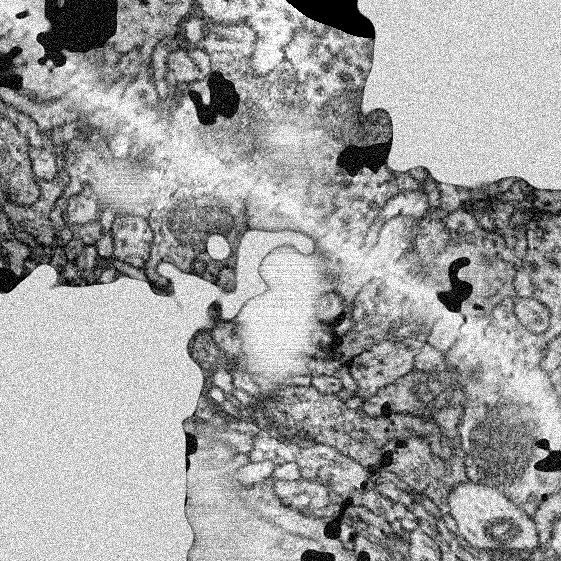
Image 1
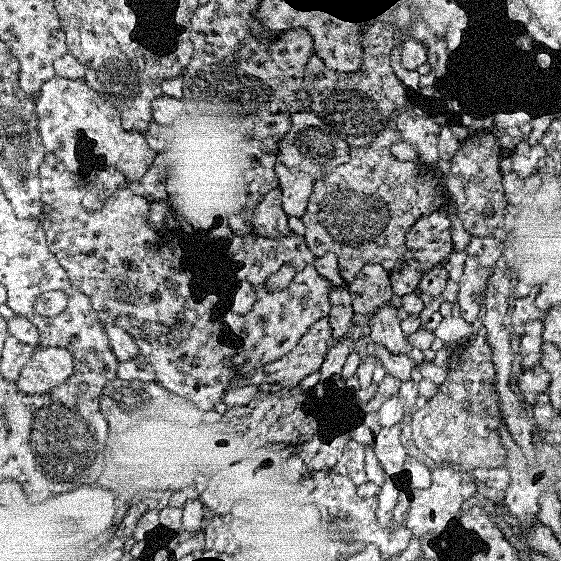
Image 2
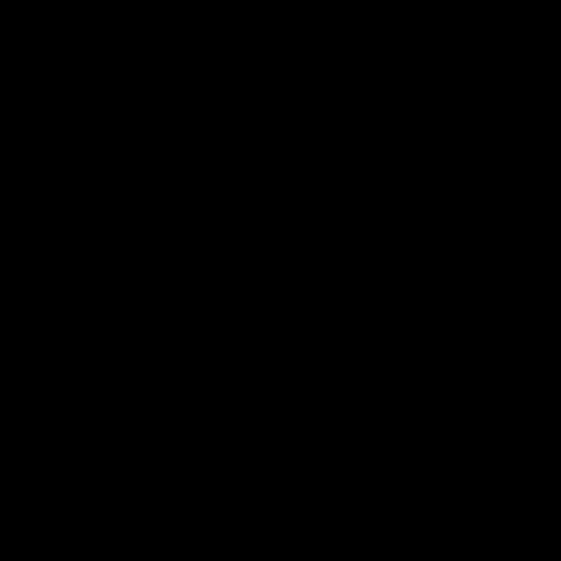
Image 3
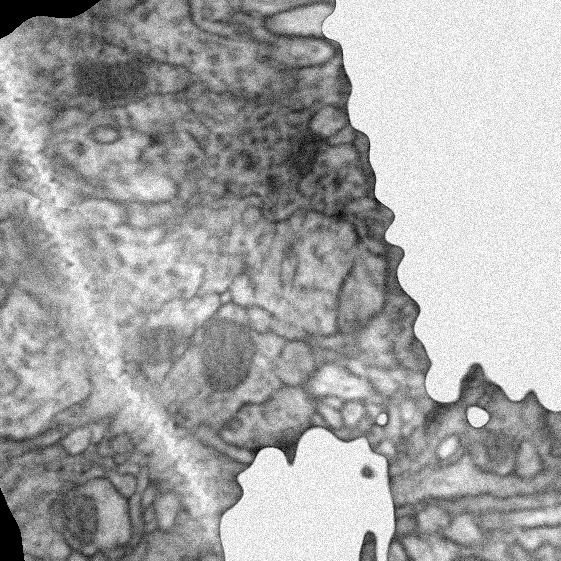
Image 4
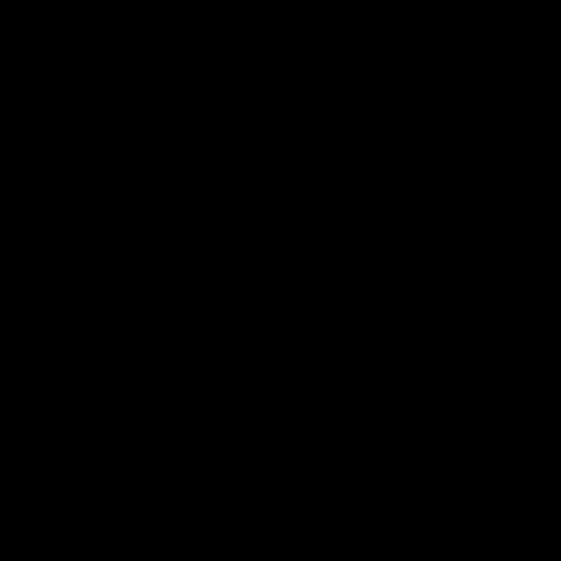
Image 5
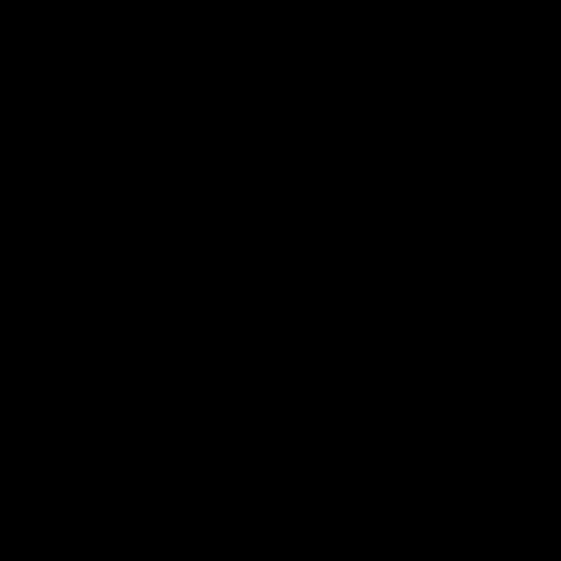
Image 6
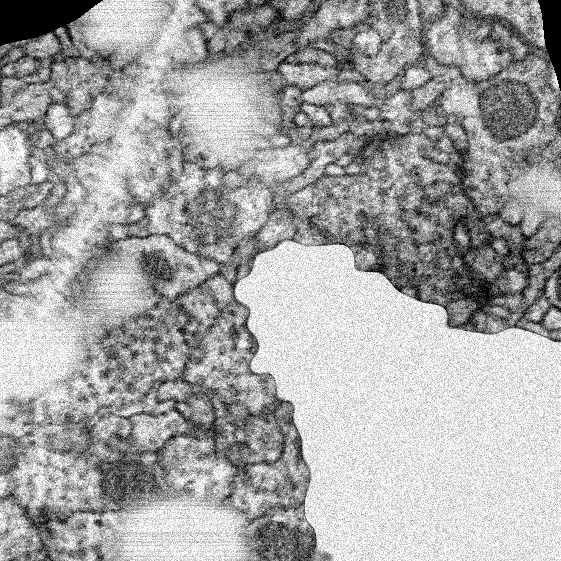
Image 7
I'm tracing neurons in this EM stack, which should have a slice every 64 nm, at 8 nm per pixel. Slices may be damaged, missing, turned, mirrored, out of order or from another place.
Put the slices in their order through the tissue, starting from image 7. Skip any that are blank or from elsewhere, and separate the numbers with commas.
7, 4, 2, 1

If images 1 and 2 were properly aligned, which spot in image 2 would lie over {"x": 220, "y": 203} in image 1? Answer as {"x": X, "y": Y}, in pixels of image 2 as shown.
{"x": 332, "y": 197}

